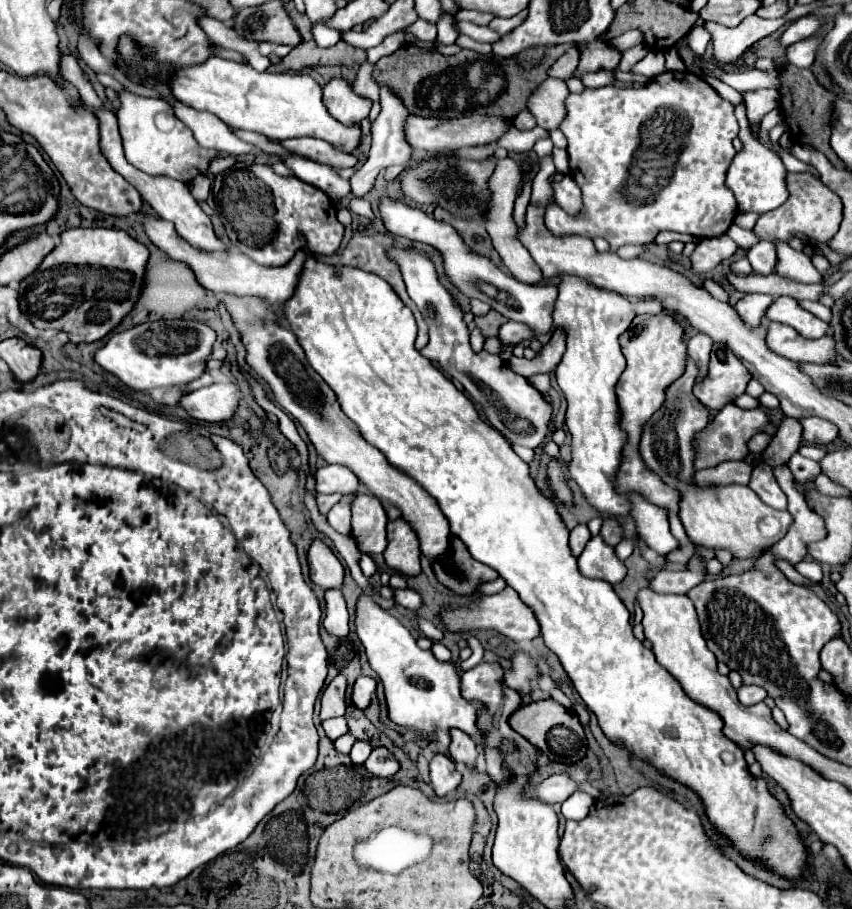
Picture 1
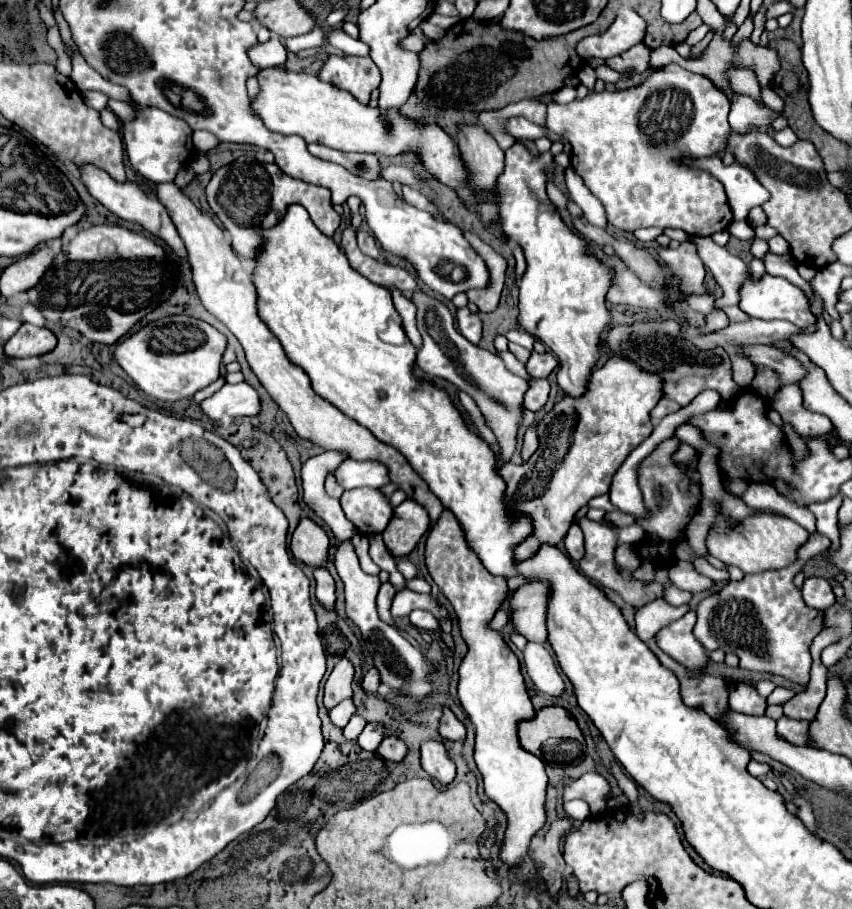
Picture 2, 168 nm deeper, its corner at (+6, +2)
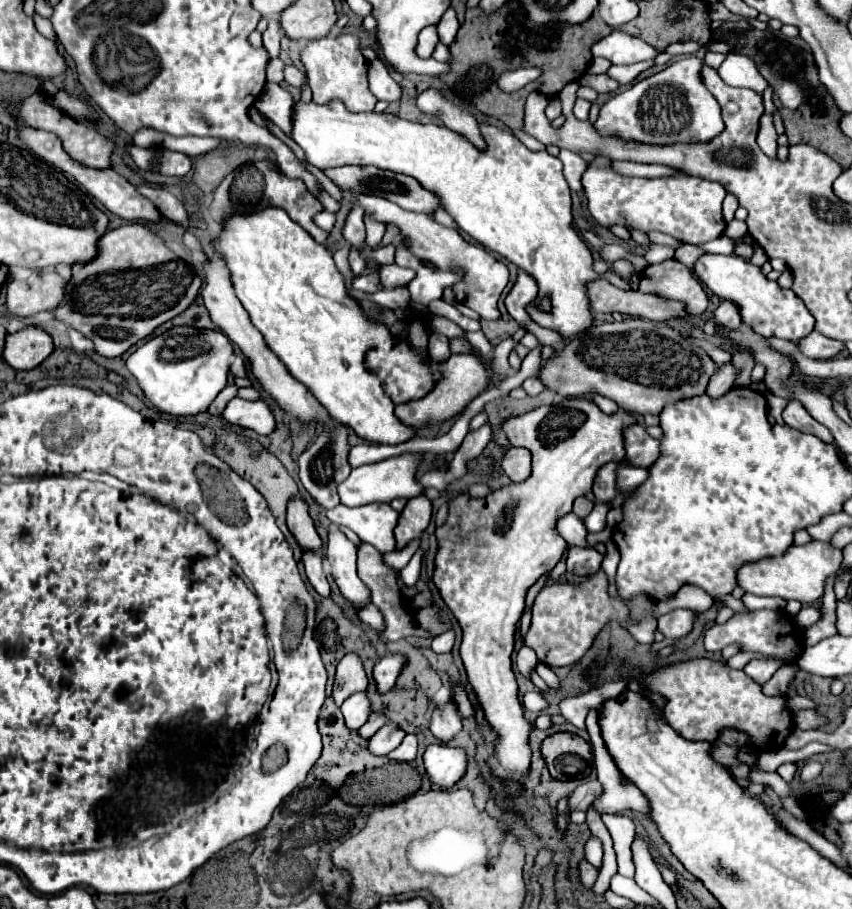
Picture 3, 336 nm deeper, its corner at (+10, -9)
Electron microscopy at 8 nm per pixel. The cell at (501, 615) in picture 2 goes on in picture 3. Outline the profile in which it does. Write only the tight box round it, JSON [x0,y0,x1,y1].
[525,572,550,607]

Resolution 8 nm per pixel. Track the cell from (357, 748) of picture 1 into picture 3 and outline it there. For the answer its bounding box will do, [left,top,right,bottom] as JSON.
[369,723,407,755]

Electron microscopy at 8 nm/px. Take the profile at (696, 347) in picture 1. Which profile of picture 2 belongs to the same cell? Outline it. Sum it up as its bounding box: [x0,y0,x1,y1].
[695,310,729,334]

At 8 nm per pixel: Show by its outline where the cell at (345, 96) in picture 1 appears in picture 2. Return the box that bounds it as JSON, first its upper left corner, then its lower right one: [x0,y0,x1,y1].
[319,56,381,104]

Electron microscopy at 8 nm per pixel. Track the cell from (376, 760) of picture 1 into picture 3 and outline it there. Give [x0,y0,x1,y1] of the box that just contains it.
[389,735,417,761]

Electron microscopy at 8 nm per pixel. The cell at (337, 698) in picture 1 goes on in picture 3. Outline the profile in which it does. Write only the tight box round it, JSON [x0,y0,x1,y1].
[333,653,369,705]

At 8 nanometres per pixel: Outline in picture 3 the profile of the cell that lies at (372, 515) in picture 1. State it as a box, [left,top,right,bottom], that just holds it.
[327,503,399,553]

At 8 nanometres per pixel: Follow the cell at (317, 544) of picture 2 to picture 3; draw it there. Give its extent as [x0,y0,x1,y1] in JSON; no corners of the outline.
[287,497,321,551]

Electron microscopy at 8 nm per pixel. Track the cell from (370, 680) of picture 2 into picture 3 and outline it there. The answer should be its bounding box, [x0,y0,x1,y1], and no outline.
[373,653,407,693]

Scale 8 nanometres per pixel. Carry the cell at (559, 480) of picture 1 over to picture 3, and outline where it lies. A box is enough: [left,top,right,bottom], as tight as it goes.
[433,399,635,795]

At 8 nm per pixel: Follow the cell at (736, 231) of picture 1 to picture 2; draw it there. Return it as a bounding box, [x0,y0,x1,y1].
[767,235,790,255]

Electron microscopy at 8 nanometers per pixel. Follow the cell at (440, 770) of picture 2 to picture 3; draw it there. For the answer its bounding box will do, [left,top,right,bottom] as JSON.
[423,743,467,787]

